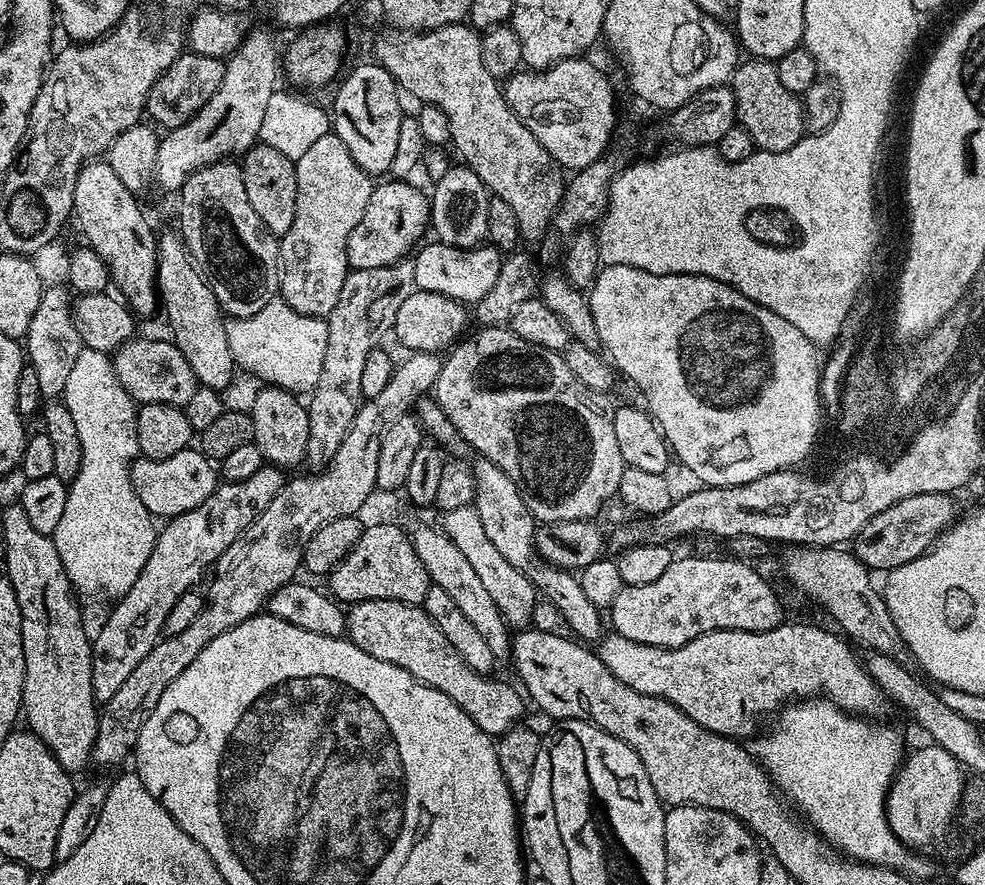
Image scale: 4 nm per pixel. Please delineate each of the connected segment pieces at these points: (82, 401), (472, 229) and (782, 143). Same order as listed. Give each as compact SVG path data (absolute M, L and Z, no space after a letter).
M81 347L78 359L70 370L62 403L66 410L70 410L74 426L78 429L78 442L82 442L82 464L76 477L68 484L66 510L62 510L62 519L52 531L52 541L58 550L58 558L62 558L68 581L81 597L93 596L96 600L115 602L126 595L130 586L134 586L138 574L142 574L142 566L146 566L146 558L150 558L158 535L157 525L152 525L155 524L154 518L146 506L142 506L138 494L134 494L128 473L132 469L132 461L140 456L136 441L138 405L118 382L109 353L86 347Z
M467 166L460 168L448 168L436 180L436 185L430 191L430 228L434 233L435 239L442 244L449 244L455 248L479 248L487 241L488 231L486 230L486 210L490 193L487 186L470 170Z
M748 58L737 63L730 81L736 103L736 123L750 134L753 145L762 152L788 152L806 135L804 106L778 79L778 70L771 60Z

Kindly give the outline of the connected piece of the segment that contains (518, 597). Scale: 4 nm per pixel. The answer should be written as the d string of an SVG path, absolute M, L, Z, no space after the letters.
M458 506L458 510L450 510L439 518L439 527L450 538L450 542L454 542L458 550L462 550L462 554L470 562L470 567L478 573L478 578L490 598L494 598L494 606L498 606L498 610L508 621L509 629L523 630L529 627L532 623L532 611L538 601L536 587L521 569L510 566L510 562L506 562L506 558L498 554L498 549L490 542L490 537L482 526L482 518L478 518L475 506Z

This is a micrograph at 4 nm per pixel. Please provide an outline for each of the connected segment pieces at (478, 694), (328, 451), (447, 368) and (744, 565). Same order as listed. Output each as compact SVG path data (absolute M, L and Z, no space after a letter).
M367 600L351 605L347 609L347 639L351 640L358 650L366 650L370 658L382 658L394 666L402 666L416 680L421 680L434 690L442 690L446 698L458 702L480 729L493 738L517 727L521 723L520 715L524 712L526 700L519 691L515 692L508 684L492 680L491 675L470 670L466 662L450 646L446 634L434 626L423 607L414 604L403 604L397 600Z
M411 259L399 260L396 264L383 264L370 270L351 269L342 286L342 294L338 294L338 306L326 318L328 337L326 338L326 362L322 364L322 378L318 378L316 387L310 393L306 407L310 418L310 438L306 444L306 464L309 469L325 468L338 454L338 446L342 446L342 438L350 430L356 417L356 410L362 403L360 387L362 386L362 369L366 362L366 354L374 350L383 340L384 331L391 329L394 318L398 318L398 309L410 294L417 291L414 282L414 263Z
M507 327L480 328L474 332L443 357L434 389L436 404L450 418L457 437L465 440L477 457L494 462L518 486L522 502L526 502L538 522L574 522L599 517L604 503L617 495L618 482L622 482L626 467L614 438L616 408L608 401L609 393L582 386L570 374L570 366L566 366L561 353L535 348Z
M684 556L673 559L672 564L654 582L647 586L624 588L614 598L610 609L611 631L630 638L630 642L642 642L646 646L677 648L686 646L694 638L714 630L742 630L743 632L765 632L776 628L785 619L780 609L780 600L764 576L759 576L751 563L743 559L710 560L706 556Z

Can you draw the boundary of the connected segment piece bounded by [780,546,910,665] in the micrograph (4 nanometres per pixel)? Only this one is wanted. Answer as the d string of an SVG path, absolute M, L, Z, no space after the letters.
M788 546L780 564L788 580L800 592L821 604L836 619L835 627L861 649L877 652L907 665L910 653L906 642L890 618L883 595L872 585L873 573L851 551L840 546Z

